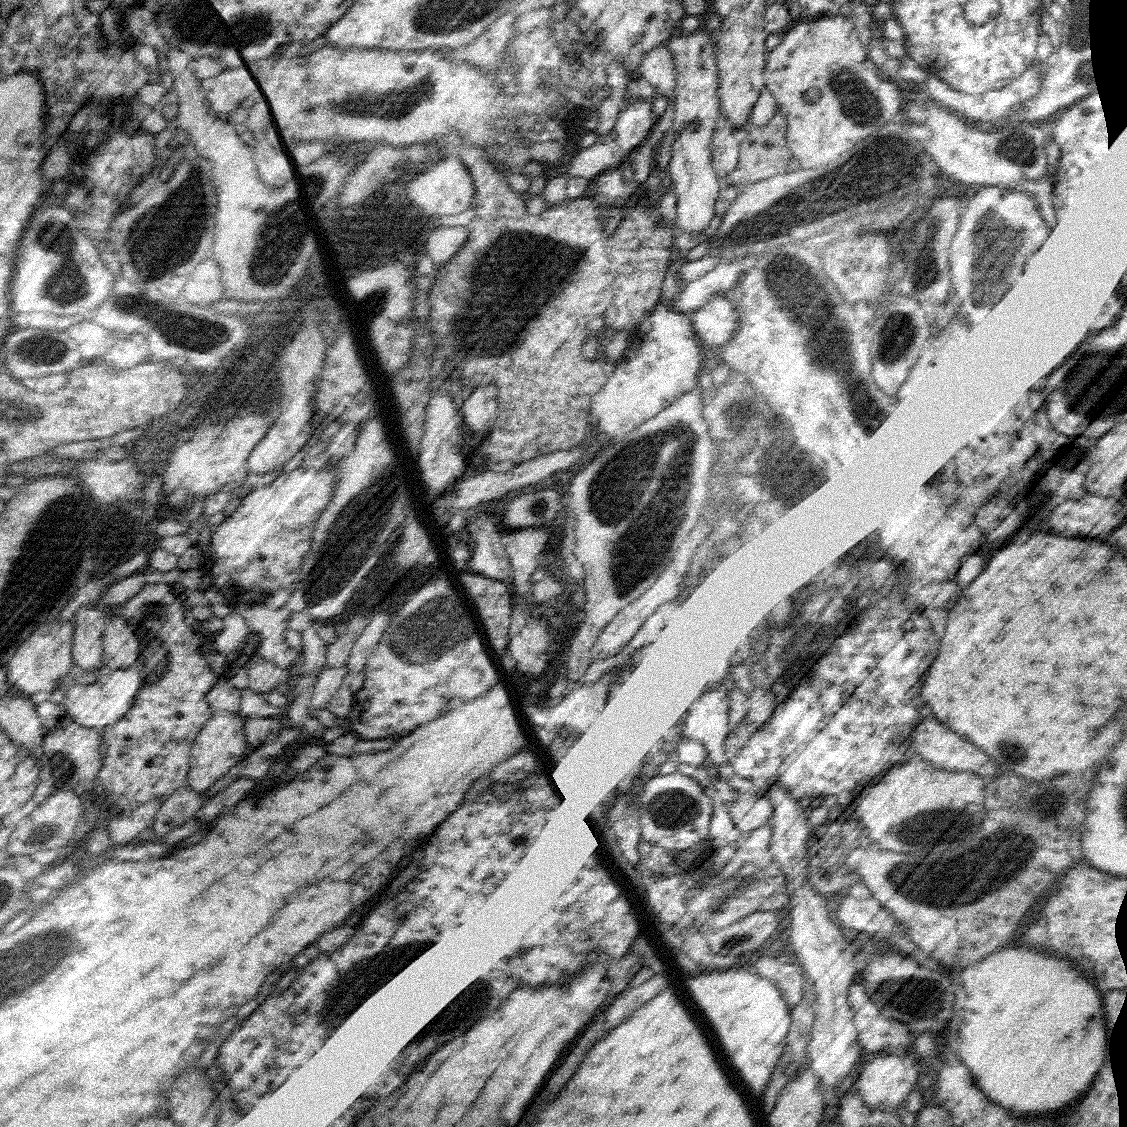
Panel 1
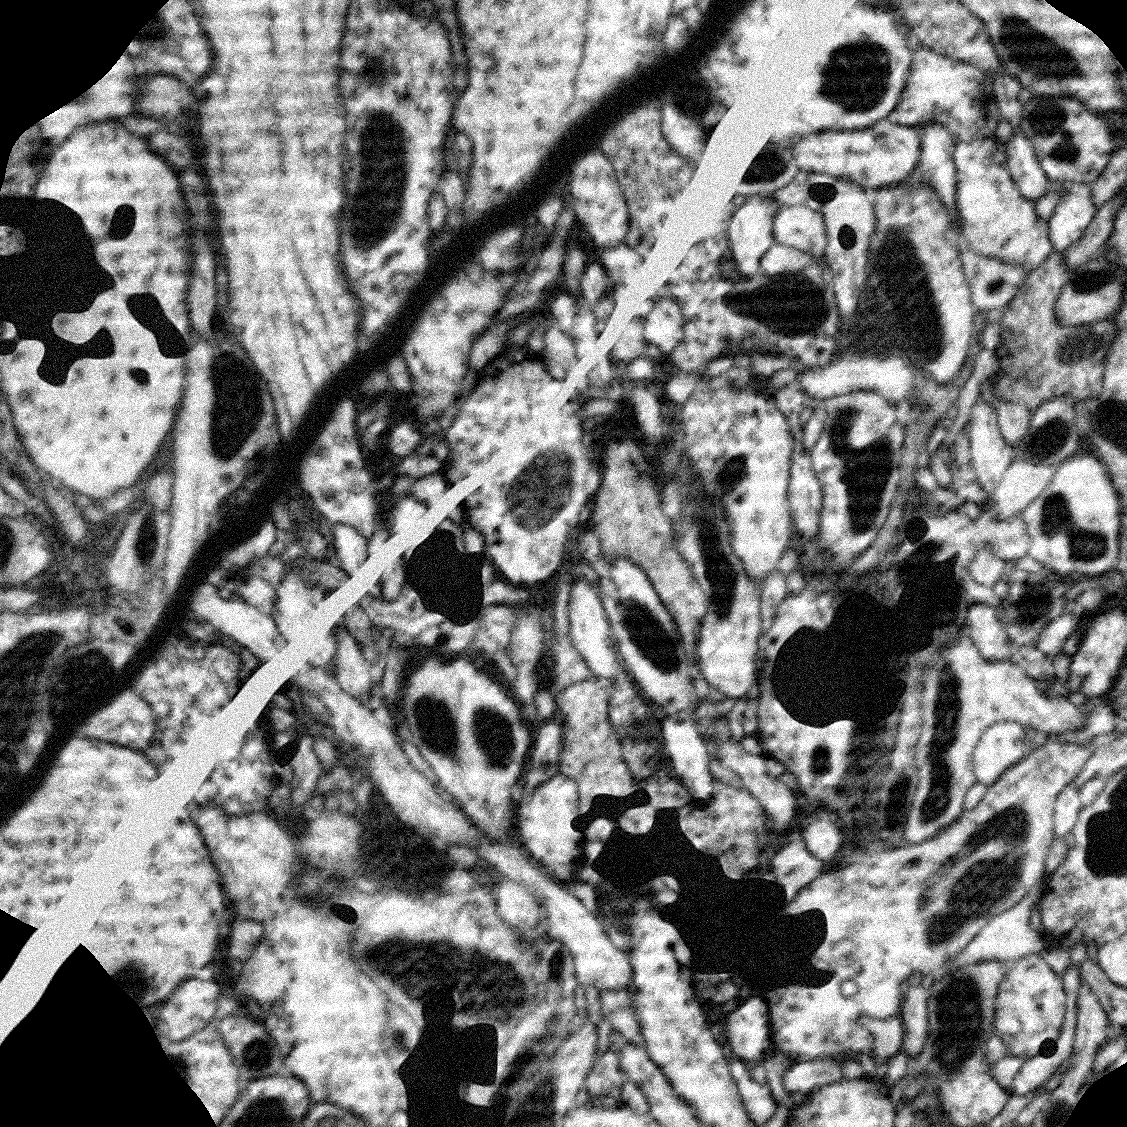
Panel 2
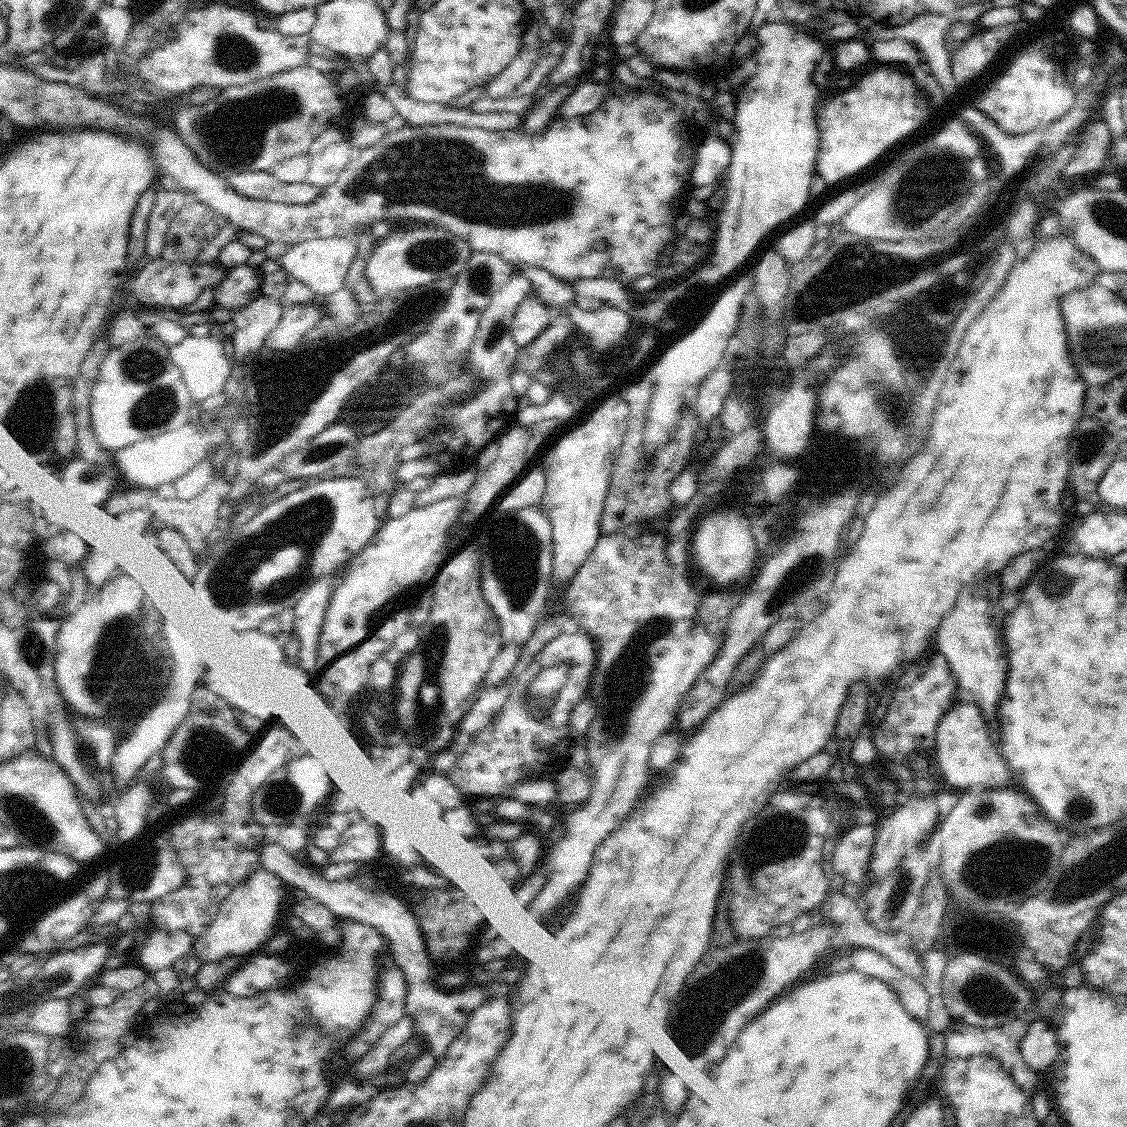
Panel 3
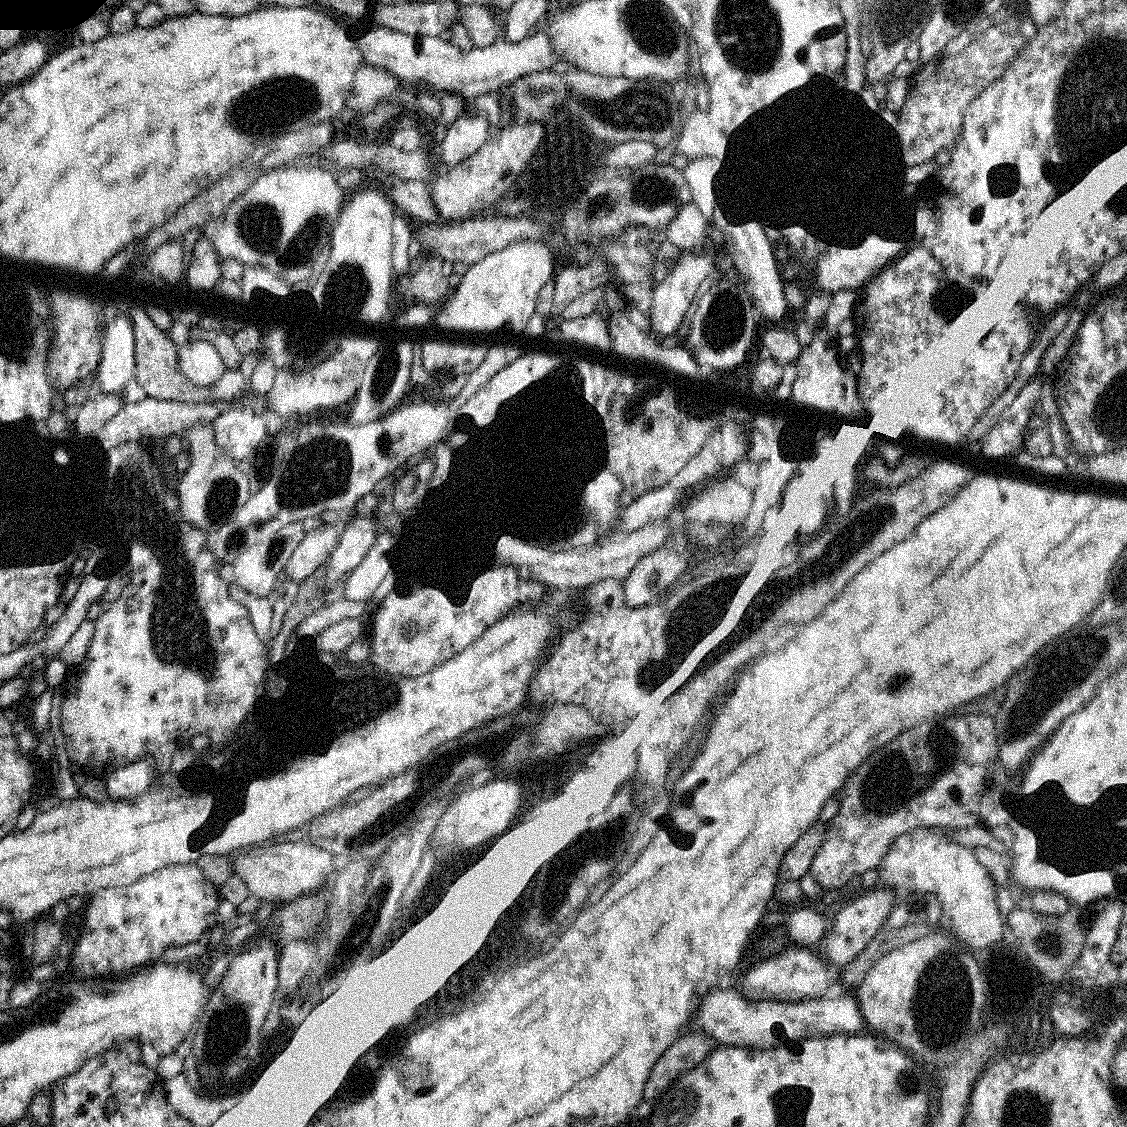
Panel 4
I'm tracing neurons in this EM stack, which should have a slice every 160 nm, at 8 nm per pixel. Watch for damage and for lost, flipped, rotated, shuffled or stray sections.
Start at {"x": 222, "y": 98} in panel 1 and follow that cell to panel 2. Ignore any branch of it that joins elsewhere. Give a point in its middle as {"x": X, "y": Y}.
{"x": 1067, "y": 808}

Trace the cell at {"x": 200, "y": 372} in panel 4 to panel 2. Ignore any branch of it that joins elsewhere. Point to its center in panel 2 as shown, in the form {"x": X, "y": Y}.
{"x": 1005, "y": 743}

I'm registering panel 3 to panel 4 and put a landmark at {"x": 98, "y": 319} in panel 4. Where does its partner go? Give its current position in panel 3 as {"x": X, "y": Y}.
{"x": 263, "y": 153}

